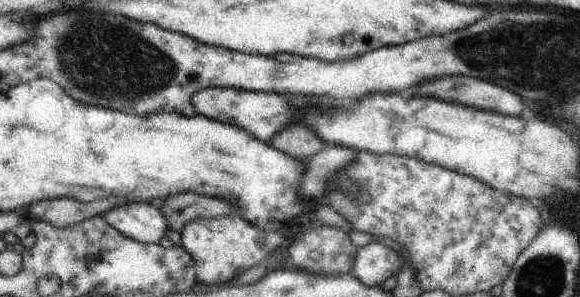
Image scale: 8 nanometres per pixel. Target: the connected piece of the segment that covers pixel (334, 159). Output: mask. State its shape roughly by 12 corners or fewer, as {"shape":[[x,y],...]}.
{"shape":[[330,145],[304,158],[297,195],[324,194],[325,180],[350,167],[358,151]]}

